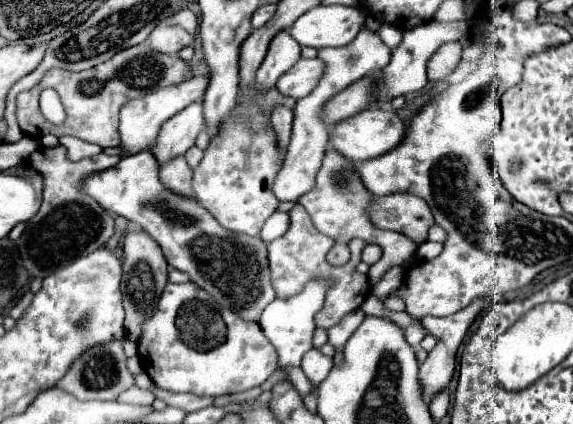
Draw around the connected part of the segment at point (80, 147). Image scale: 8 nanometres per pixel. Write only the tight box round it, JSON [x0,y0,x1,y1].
[60,137,102,161]

